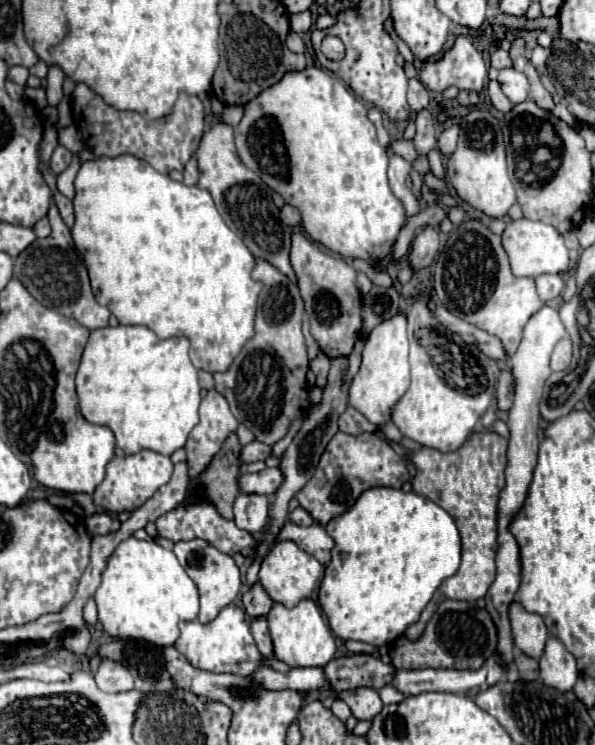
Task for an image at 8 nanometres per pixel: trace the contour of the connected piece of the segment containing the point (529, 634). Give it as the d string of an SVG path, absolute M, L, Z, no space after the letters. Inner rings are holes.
M520 603L510 605L510 621L514 645L520 647L528 657L540 659L548 641L548 629L540 615L524 611Z

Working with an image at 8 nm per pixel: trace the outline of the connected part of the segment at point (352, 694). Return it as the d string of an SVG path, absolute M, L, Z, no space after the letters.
M354 689L354 691L346 691L346 693L340 693L338 695L342 701L348 703L348 707L352 709L352 715L362 721L372 721L380 709L382 709L382 701L380 701L380 695L374 691L374 689Z

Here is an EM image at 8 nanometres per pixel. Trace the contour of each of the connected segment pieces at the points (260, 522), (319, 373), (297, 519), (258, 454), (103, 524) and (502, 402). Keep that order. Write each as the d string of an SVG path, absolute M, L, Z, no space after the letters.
M240 493L234 503L234 523L252 535L260 533L268 525L268 497Z
M318 351L318 355L310 361L310 371L314 371L314 375L316 375L316 385L318 385L320 389L324 387L328 369L330 369L330 359L328 359L322 351Z
M294 509L290 515L288 515L288 521L292 521L292 523L296 523L296 525L312 525L314 521L312 521L312 517L310 517L310 513L308 511L304 511L304 509Z
M252 441L252 443L242 447L240 461L244 465L248 465L248 463L254 463L254 461L266 461L268 455L270 455L270 447L268 445L260 445L258 441Z
M96 513L96 515L90 515L86 519L86 529L88 529L88 533L92 537L94 535L108 535L108 533L116 531L118 527L120 527L120 521L118 519L112 519L106 513Z
M502 371L498 377L498 387L496 387L498 409L508 411L512 407L512 399L514 399L514 377L510 371Z

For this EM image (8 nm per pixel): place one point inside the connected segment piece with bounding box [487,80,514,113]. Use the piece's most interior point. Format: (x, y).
(498, 99)

